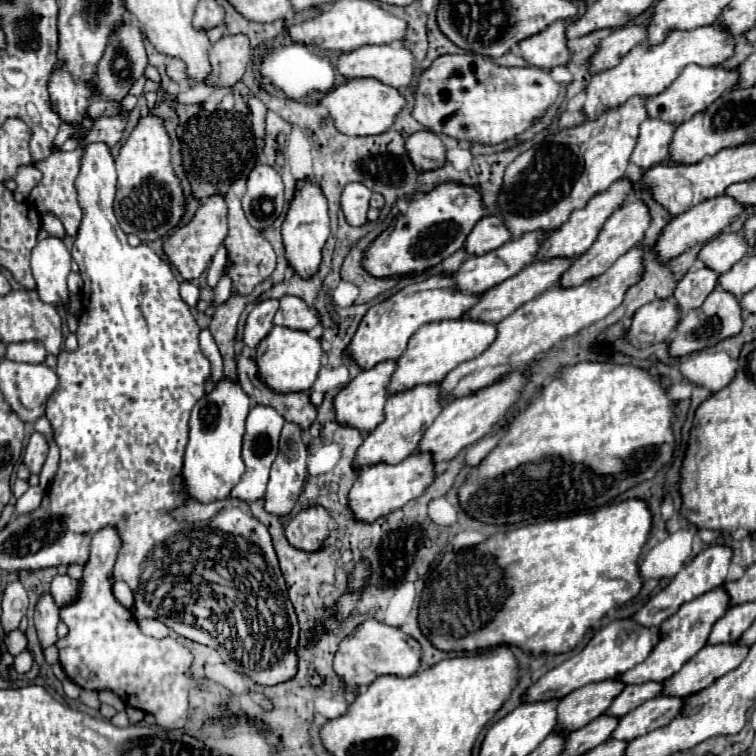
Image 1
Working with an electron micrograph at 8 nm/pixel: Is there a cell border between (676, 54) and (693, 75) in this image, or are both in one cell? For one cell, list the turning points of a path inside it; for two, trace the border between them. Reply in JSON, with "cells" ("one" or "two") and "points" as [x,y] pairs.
{"cells":"two","points":[[646,99],[657,96],[657,94],[661,94],[662,91],[669,88],[689,64],[696,64],[702,67],[720,65]]}

